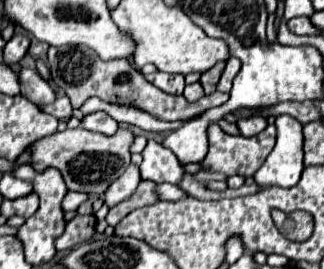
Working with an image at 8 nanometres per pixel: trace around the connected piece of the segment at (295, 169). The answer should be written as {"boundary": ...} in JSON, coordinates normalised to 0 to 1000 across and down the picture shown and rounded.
{"boundary":[[[861,431],[849,446],[855,468],[855,535],[843,565],[824,580],[818,610],[781,647],[799,691],[910,691],[935,639],[935,565],[929,520],[892,513],[892,476],[935,476],[904,431]]]}

